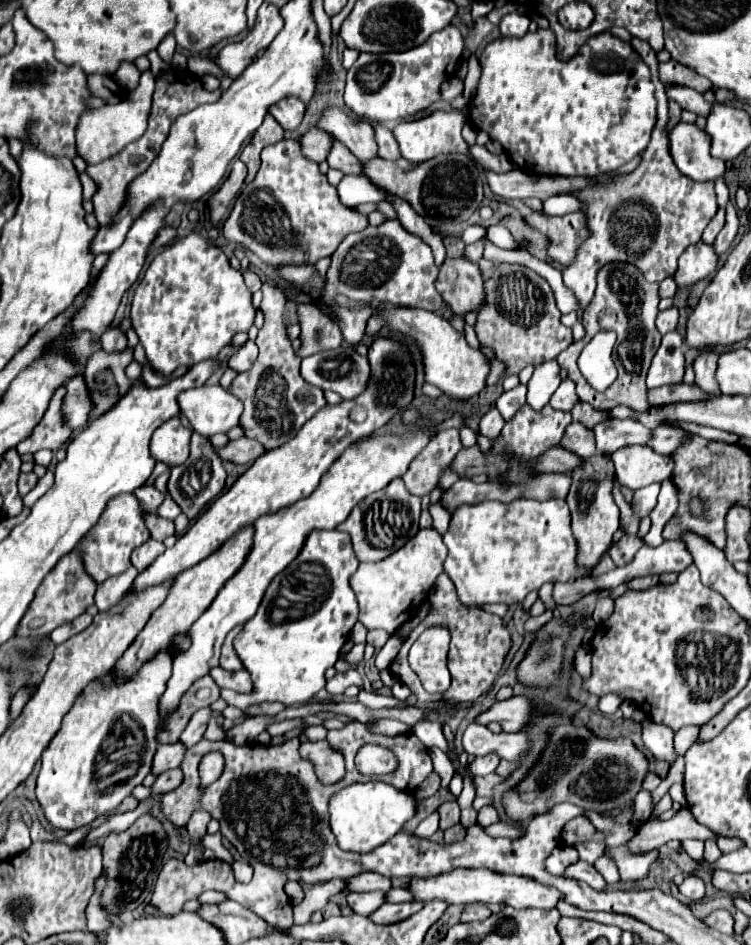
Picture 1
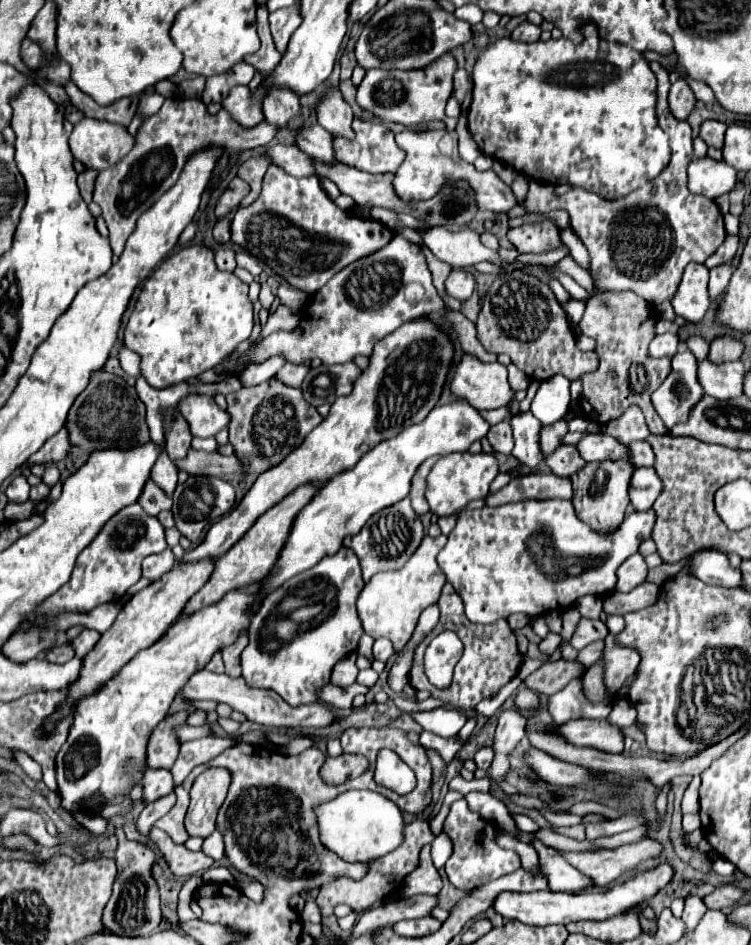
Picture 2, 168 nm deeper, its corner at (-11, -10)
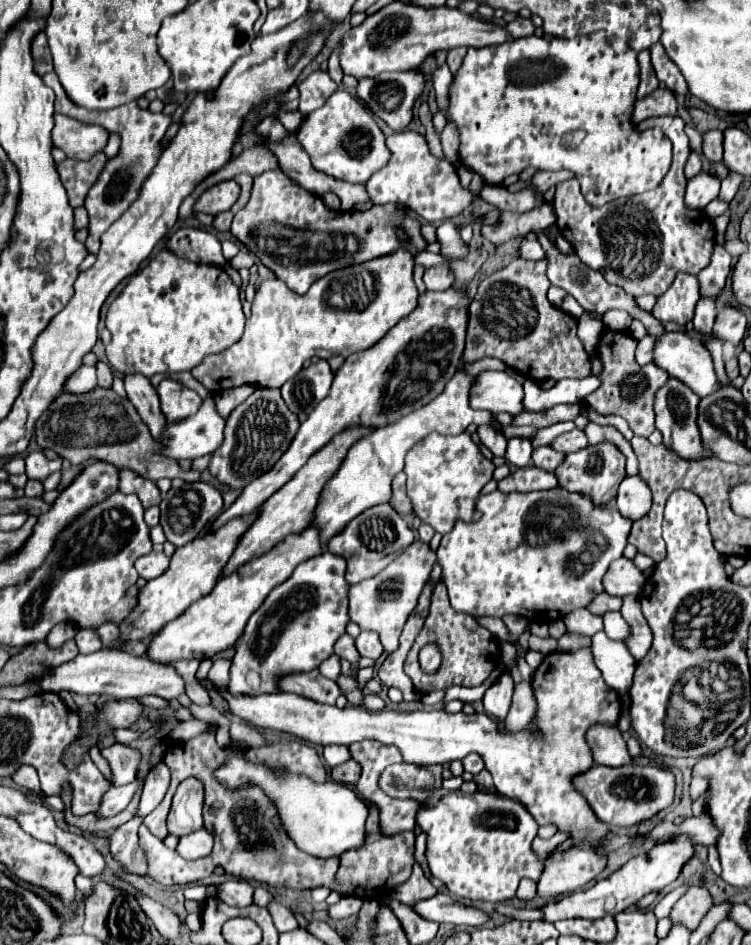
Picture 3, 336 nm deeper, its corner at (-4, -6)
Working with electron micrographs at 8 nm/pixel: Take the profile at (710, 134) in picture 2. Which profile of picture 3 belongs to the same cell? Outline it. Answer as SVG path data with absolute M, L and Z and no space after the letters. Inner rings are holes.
M710 130L704 134L704 158L710 162L722 162L722 132L720 130Z

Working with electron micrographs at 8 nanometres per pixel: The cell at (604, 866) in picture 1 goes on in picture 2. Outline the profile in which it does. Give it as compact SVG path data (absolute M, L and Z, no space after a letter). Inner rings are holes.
M645 838L635 844L625 844L615 850L597 850L597 852L573 852L577 856L569 862L579 868L583 874L591 876L595 886L607 886L621 878L627 872L635 872L639 862L655 860L663 854L663 844L655 838Z

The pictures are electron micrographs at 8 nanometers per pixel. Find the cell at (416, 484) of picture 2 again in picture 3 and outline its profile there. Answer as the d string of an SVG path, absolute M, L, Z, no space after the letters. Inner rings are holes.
M400 472L394 480L392 480L392 498L390 504L394 506L394 510L398 510L398 514L408 516L412 514L412 504L406 496L406 474Z

